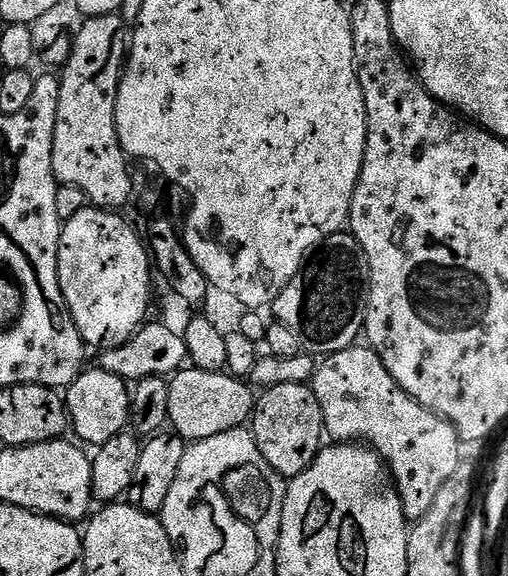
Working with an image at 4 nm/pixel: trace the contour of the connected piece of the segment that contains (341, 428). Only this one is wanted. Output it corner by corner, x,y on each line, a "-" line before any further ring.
370,345
359,346
326,356
316,366
309,386
321,405
326,434
340,443
360,443
376,451
395,480
403,512
408,520
418,521
437,501
441,485
461,466
459,434
447,419
409,397

